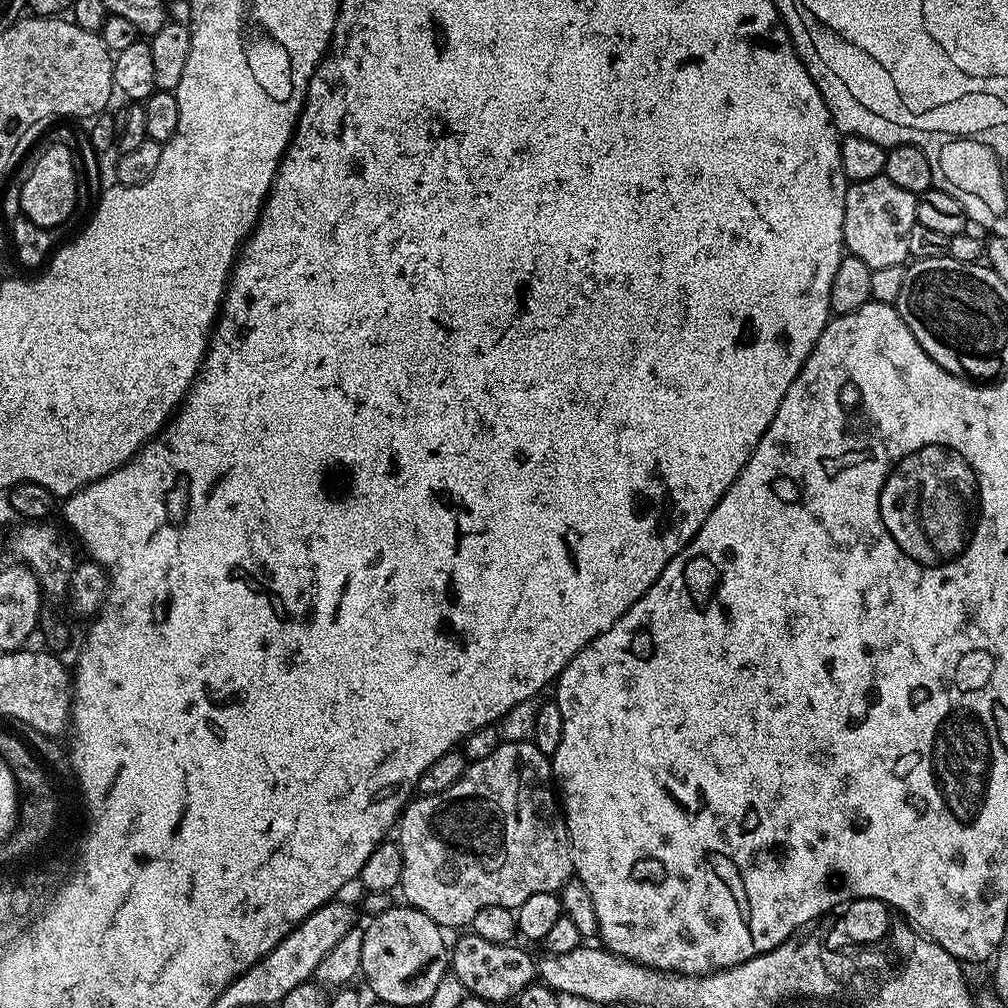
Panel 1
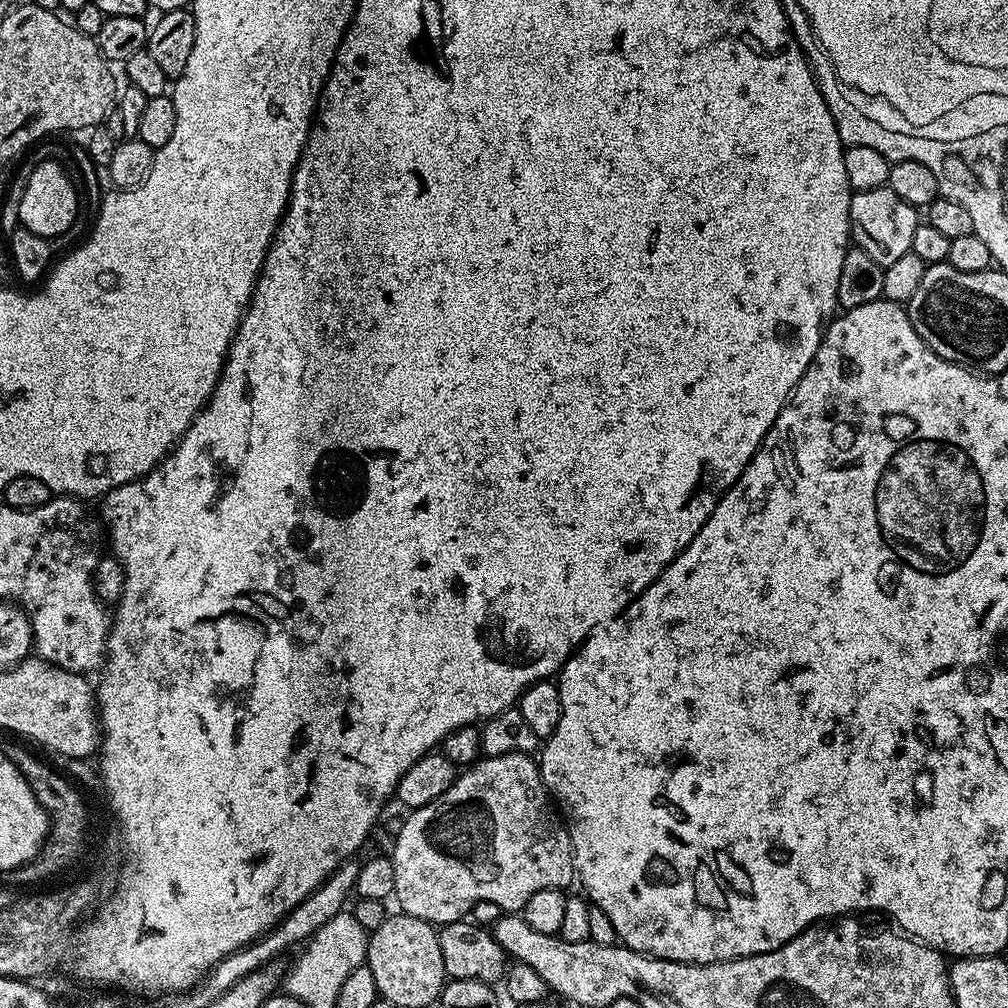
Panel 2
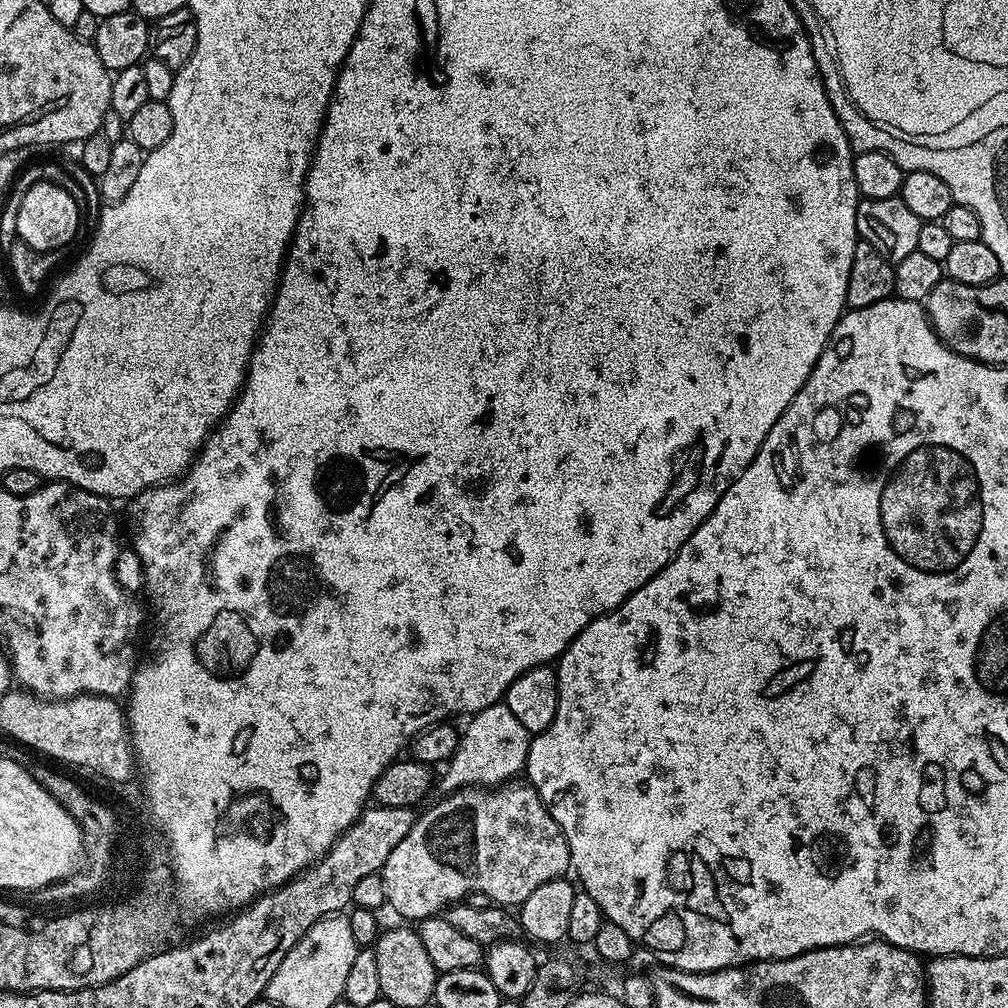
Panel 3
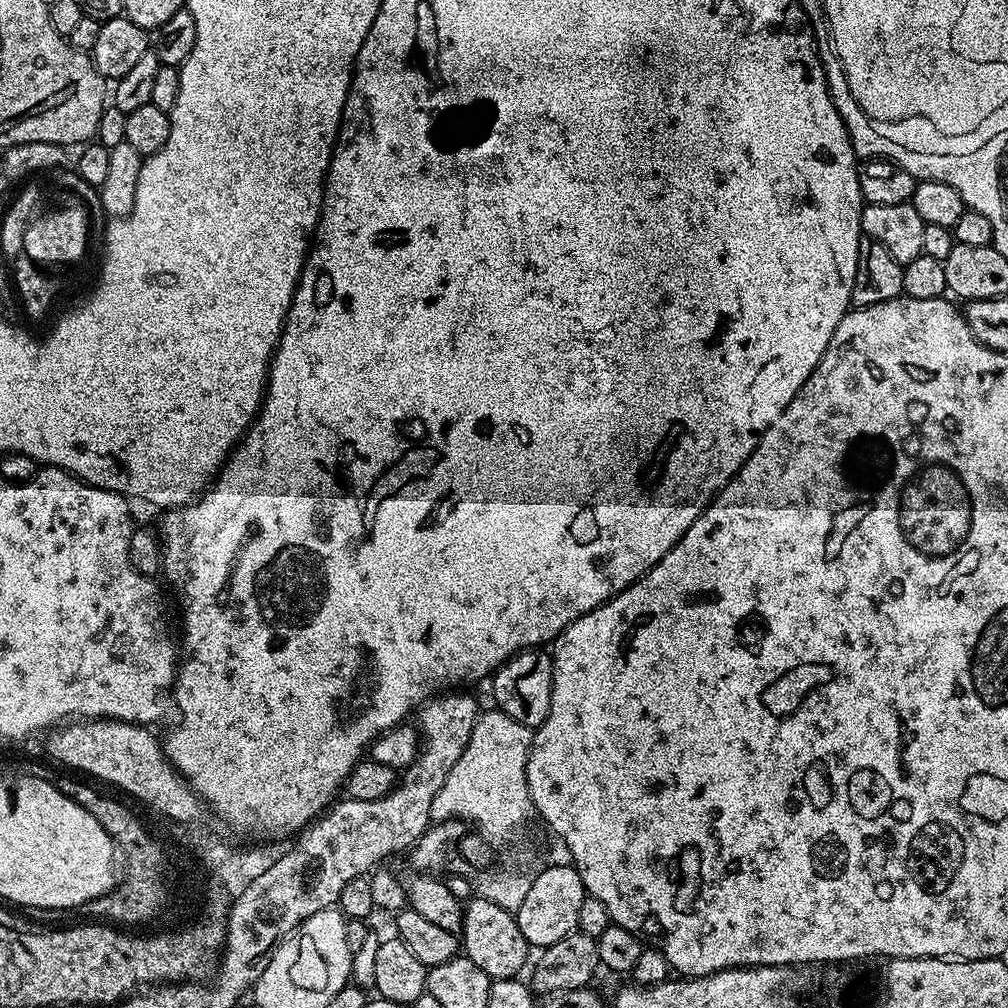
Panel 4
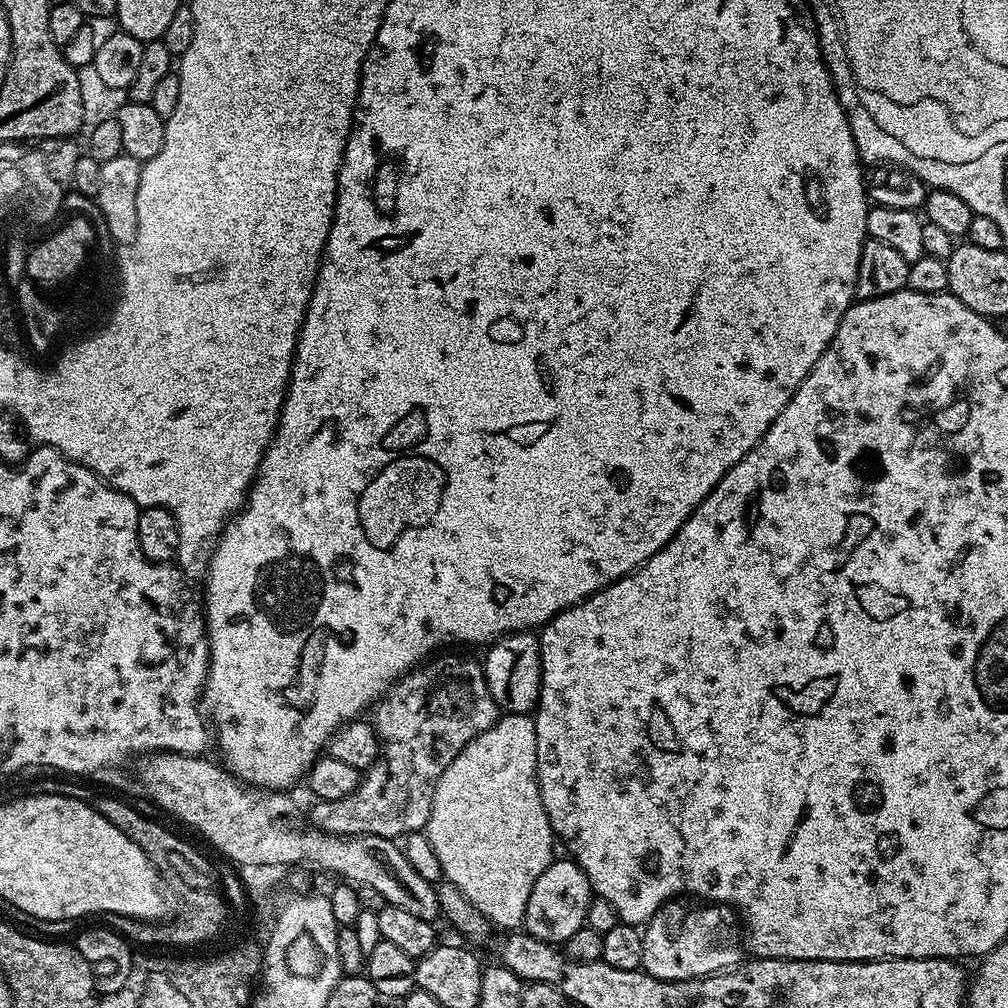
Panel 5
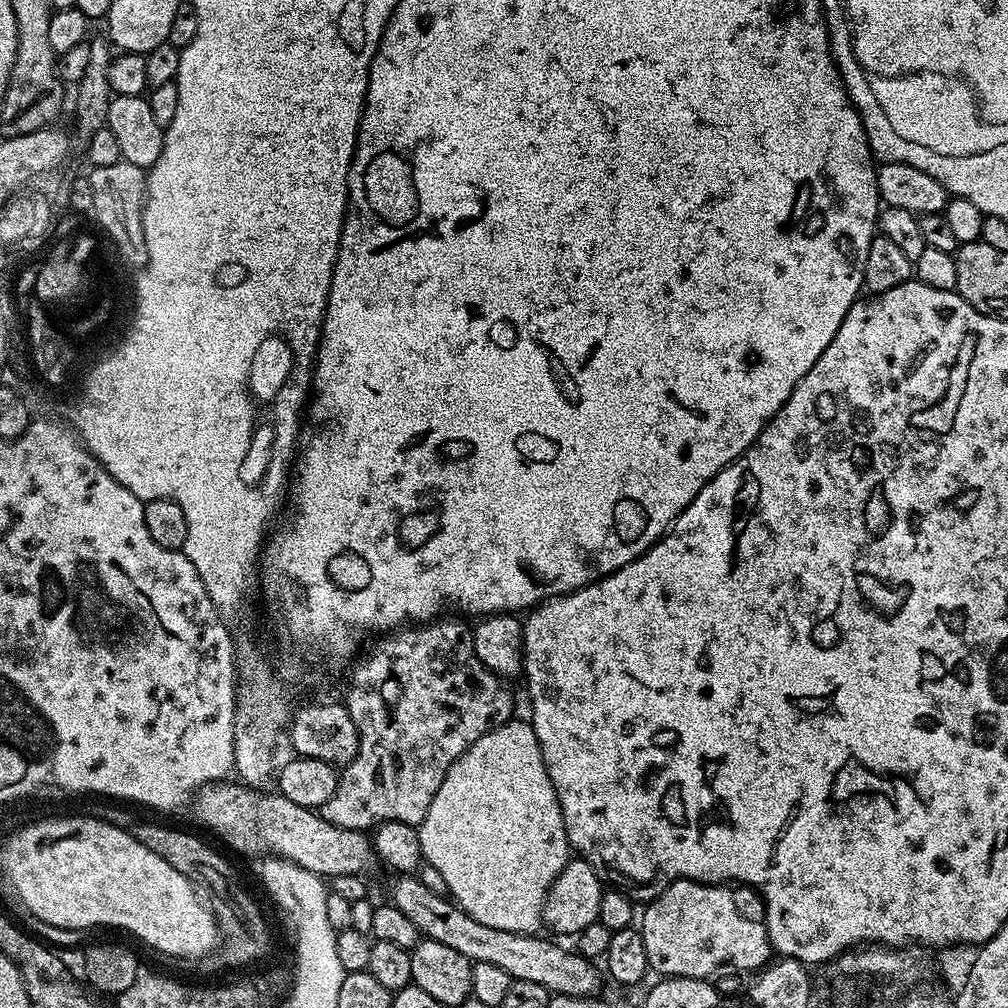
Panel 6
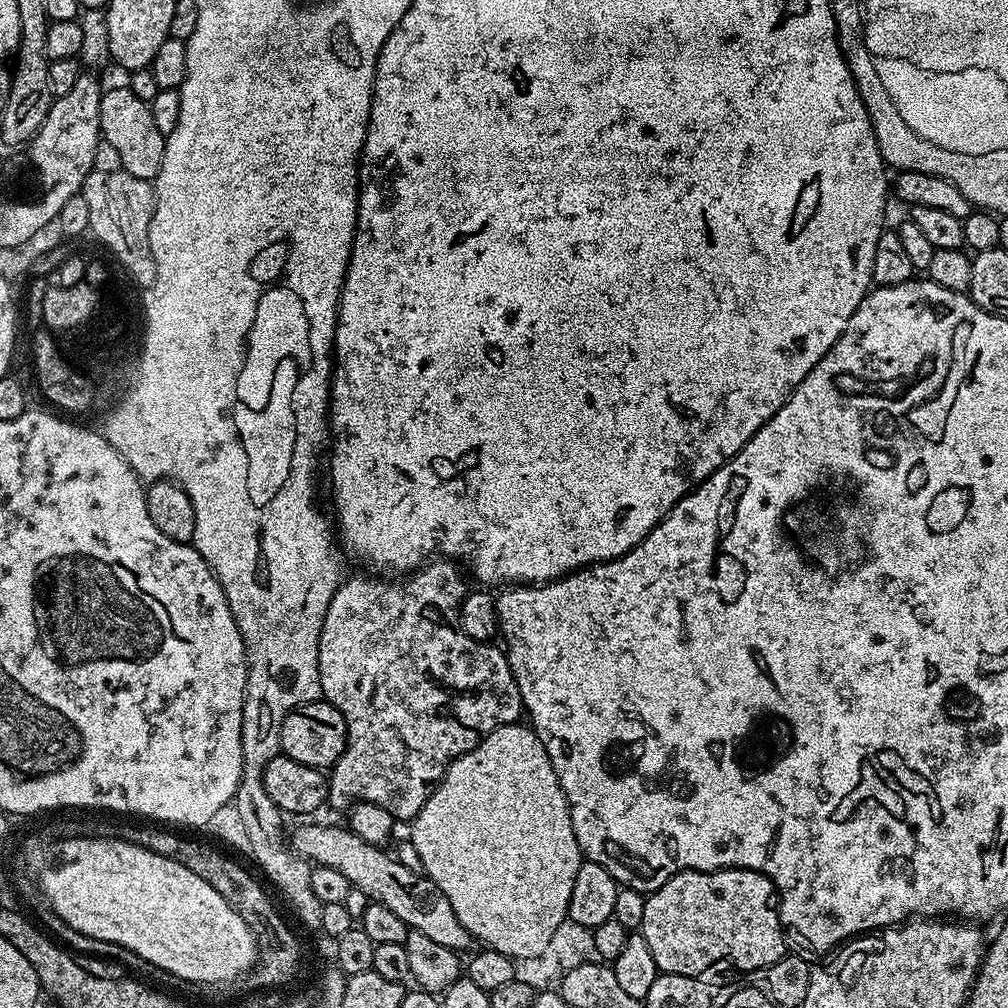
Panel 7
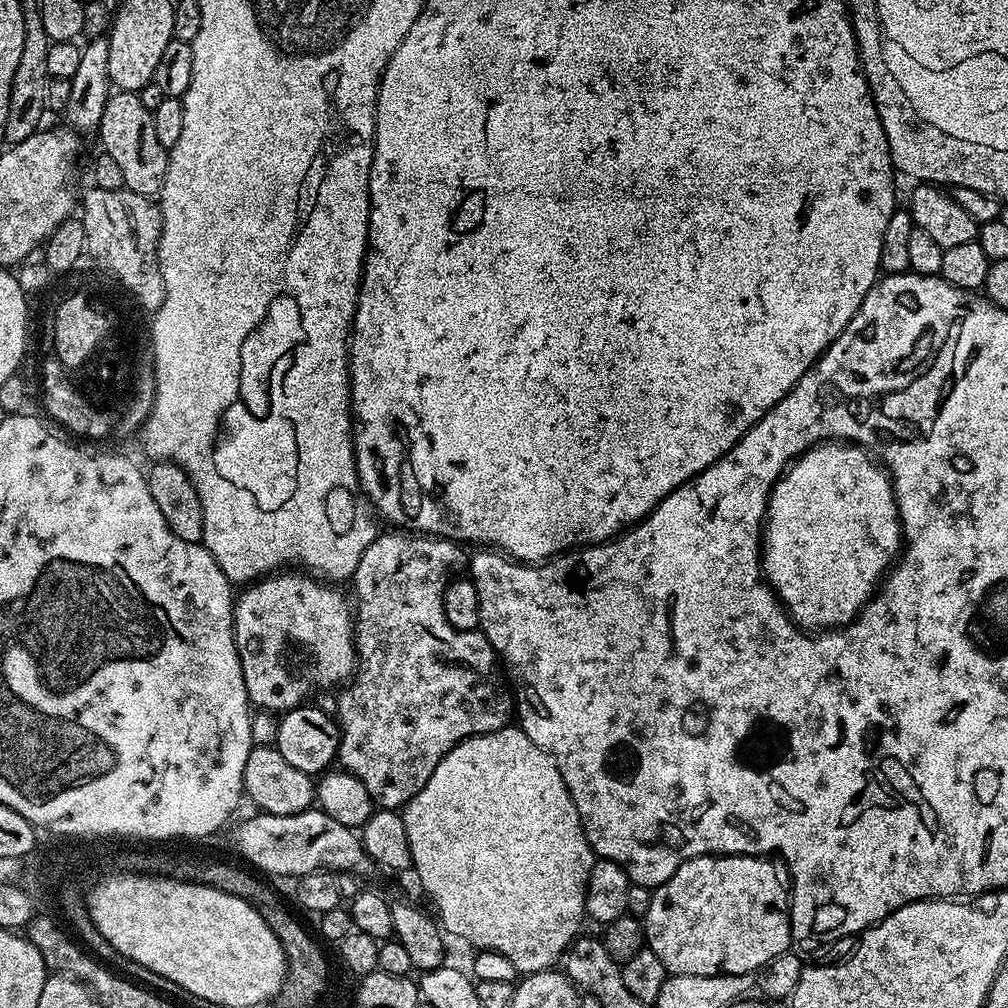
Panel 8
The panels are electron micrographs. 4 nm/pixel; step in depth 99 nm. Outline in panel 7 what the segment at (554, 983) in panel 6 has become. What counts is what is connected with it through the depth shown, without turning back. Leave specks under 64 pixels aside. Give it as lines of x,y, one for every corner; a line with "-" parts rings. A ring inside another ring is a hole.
304,824
293,832
291,829
290,847
297,856
303,856
313,865
324,865
344,874
351,887
362,890
371,903
386,906
386,910
398,914
409,930
426,934
426,938
447,948
465,950
473,947
474,937
466,930
466,926
462,926
462,922
458,922
458,914
454,914
450,898
438,890
429,876
402,866
402,862
398,862
391,851
363,841
348,826
335,828
332,824

